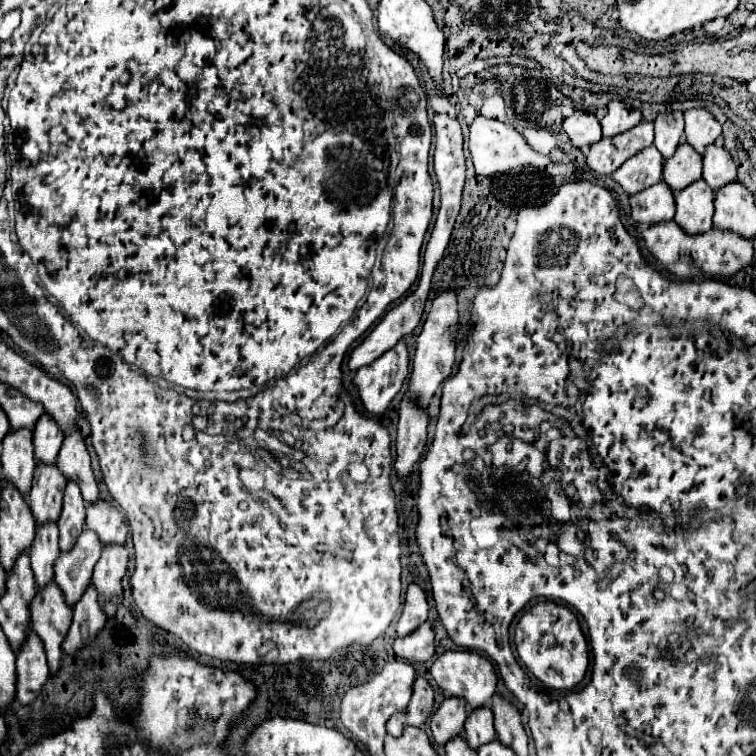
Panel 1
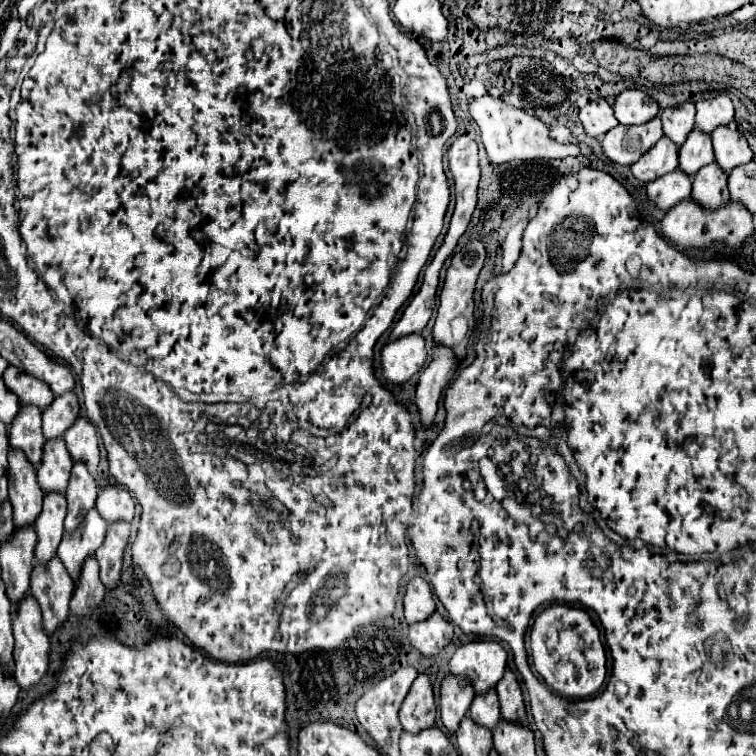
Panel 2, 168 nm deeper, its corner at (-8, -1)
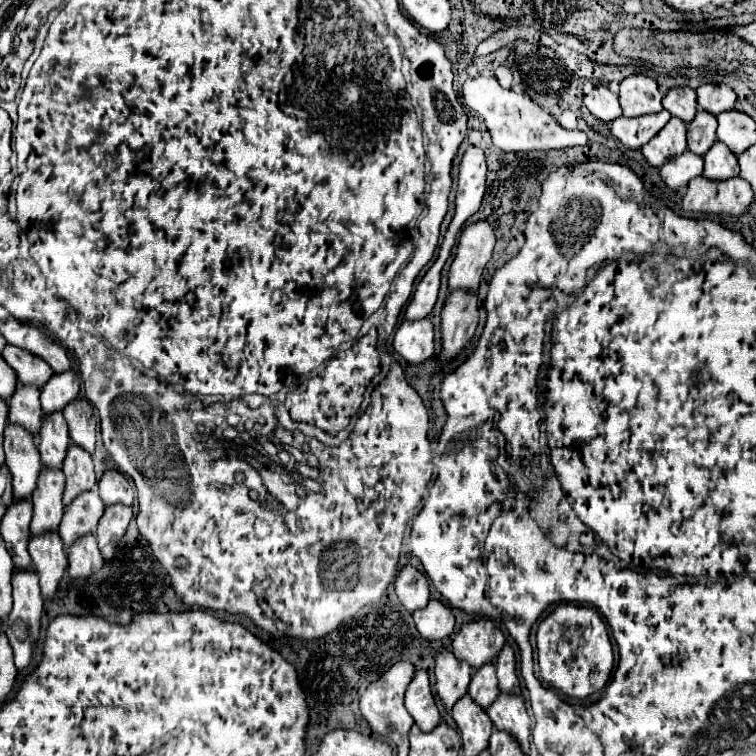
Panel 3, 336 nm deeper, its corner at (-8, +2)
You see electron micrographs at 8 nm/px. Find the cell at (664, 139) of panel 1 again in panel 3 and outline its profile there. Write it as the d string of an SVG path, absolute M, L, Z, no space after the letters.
M671 88L663 98L663 108L669 110L671 116L677 116L685 124L689 124L697 114L697 96L691 88Z

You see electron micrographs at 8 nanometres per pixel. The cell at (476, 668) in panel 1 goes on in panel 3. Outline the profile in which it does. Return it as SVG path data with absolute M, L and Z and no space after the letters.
M477 620L465 624L453 640L453 654L457 660L467 662L473 670L485 664L493 664L505 646L501 628L497 630L489 620Z

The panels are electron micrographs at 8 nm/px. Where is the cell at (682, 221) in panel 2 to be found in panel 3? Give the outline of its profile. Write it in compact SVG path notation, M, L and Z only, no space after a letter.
M699 176L687 186L687 194L683 196L683 210L737 216L747 212L753 196L755 194L751 192L751 186L741 178L713 182Z

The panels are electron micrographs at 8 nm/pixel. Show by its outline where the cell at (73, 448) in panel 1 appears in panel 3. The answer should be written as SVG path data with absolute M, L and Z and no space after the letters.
M85 398L75 400L63 410L63 416L69 424L71 440L87 450L89 454L95 452L95 412Z

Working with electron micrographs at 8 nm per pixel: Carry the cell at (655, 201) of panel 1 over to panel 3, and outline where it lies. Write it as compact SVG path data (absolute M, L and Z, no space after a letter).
M683 152L681 156L677 156L675 160L667 162L659 170L661 180L671 190L685 188L695 176L701 176L701 172L703 172L703 158L701 156L695 156L693 152Z

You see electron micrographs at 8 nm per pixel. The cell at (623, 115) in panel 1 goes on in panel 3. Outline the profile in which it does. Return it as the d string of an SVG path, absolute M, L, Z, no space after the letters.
M641 74L627 76L621 82L619 102L623 108L623 116L627 116L627 118L655 114L655 112L663 110L661 92L657 88L657 82L653 78L641 76Z

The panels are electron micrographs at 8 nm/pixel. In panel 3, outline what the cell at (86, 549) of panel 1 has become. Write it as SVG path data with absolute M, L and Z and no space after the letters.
M85 492L71 504L71 508L65 508L61 526L59 526L59 538L63 540L65 548L71 548L79 538L87 534L95 534L97 524L105 512L103 502L99 500L97 492Z

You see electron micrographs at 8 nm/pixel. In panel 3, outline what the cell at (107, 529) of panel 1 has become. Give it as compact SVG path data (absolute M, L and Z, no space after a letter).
M107 470L97 484L97 490L105 506L111 506L111 504L131 506L133 504L131 482L117 470Z

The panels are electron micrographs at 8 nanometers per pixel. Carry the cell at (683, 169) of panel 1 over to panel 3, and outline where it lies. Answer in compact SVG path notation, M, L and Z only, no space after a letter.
M697 112L693 122L687 126L687 150L697 156L705 156L715 142L715 130L717 120L709 112Z

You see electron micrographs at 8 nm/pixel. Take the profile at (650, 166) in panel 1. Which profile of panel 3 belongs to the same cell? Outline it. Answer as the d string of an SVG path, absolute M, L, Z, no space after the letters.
M671 118L643 148L641 154L651 166L663 166L665 162L677 158L685 152L685 130L687 126L681 120Z

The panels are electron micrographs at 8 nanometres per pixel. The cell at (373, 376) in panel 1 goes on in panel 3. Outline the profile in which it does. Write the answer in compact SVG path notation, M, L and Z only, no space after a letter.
M429 318L409 322L405 320L393 338L395 352L409 364L421 364L433 356L433 324Z

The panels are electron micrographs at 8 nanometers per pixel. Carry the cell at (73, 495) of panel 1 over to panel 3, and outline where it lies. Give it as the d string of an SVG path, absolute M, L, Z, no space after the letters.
M75 444L69 446L67 460L63 462L61 470L67 478L65 494L63 494L63 506L69 506L79 494L93 490L97 484L91 454L83 452L83 448L79 448Z

